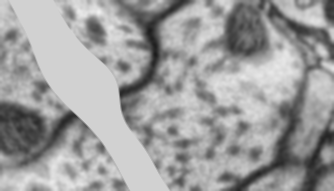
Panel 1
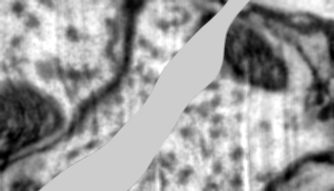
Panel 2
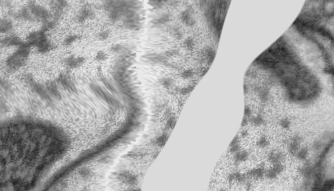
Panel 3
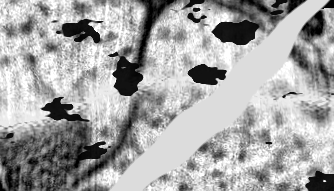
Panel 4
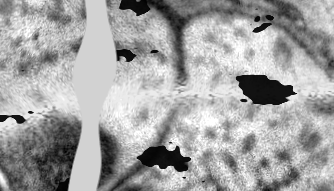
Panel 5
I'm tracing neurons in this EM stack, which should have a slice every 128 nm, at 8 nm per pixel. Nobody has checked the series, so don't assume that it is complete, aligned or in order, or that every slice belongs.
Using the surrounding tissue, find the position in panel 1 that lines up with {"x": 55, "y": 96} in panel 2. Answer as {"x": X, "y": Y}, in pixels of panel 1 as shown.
{"x": 47, "y": 118}

